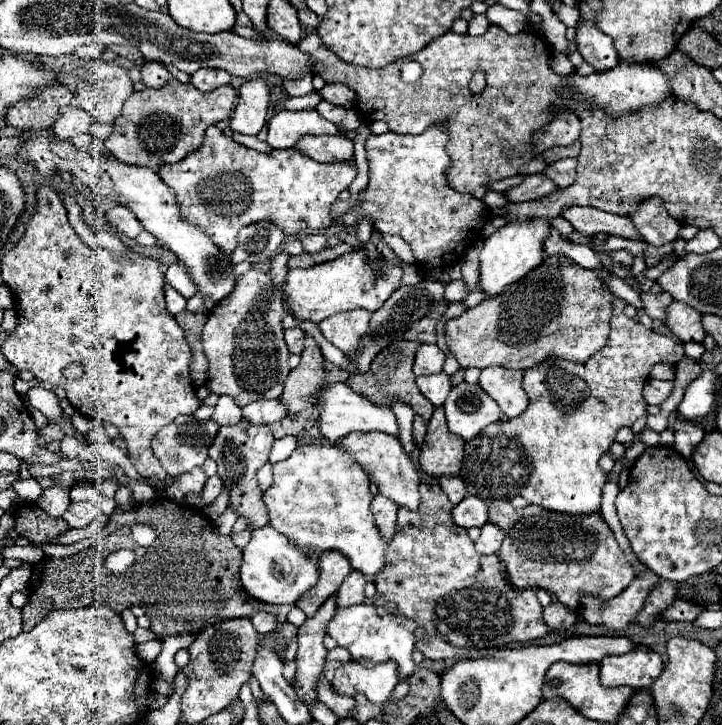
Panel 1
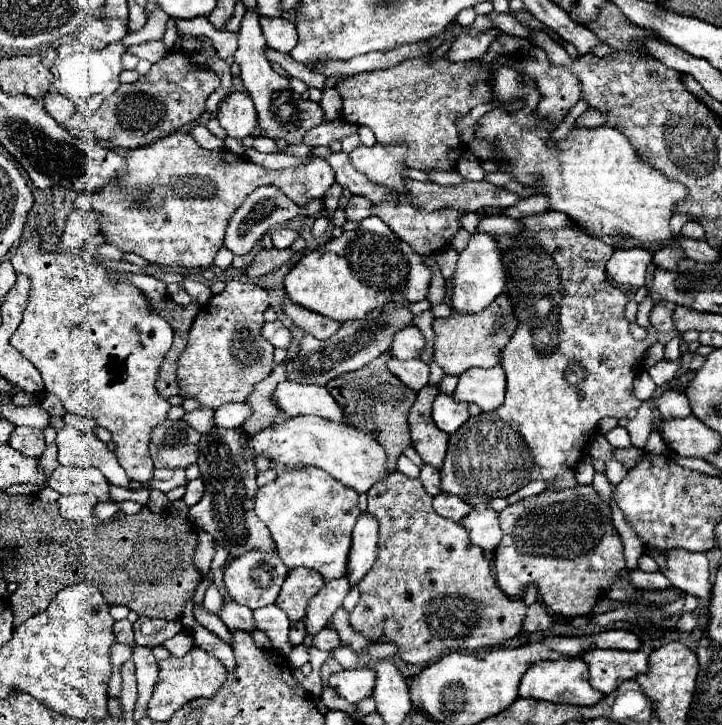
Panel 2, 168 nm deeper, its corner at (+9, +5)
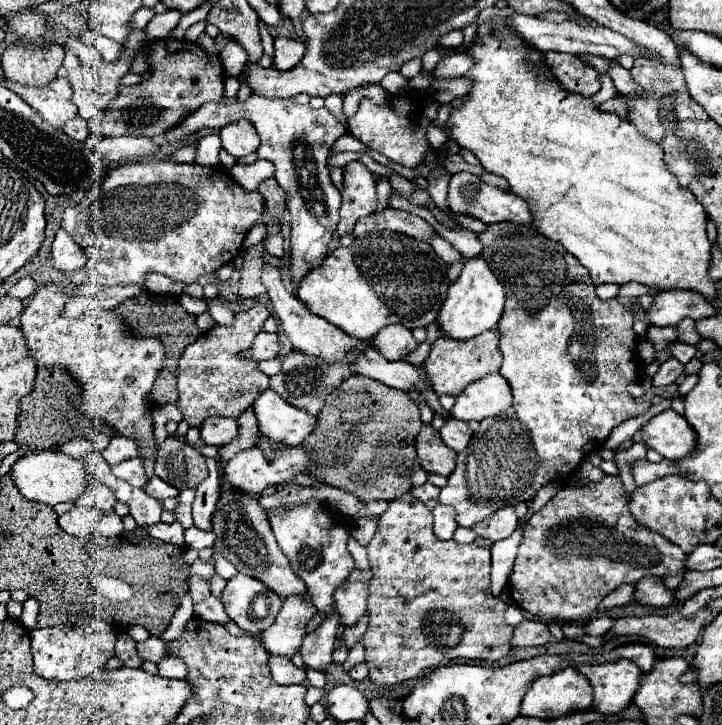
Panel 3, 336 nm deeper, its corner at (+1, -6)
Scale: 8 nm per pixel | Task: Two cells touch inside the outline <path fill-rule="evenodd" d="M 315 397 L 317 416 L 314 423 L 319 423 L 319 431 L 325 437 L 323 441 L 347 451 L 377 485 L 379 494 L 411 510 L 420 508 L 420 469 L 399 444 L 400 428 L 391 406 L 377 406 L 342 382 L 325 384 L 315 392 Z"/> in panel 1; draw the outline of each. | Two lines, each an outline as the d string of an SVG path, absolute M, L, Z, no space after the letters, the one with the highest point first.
M345 383L325 384L315 392L315 397L314 404L317 407L317 416L314 418L314 423L315 421L319 423L319 431L323 433L325 443L335 444L345 434L352 432L383 432L390 436L399 435L400 428L391 406L377 406L361 394L354 393Z
M352 432L345 434L341 440L337 440L335 446L347 451L357 465L361 466L371 482L377 485L379 494L411 510L420 508L420 469L407 456L404 448L401 448L397 436L390 436L383 432Z

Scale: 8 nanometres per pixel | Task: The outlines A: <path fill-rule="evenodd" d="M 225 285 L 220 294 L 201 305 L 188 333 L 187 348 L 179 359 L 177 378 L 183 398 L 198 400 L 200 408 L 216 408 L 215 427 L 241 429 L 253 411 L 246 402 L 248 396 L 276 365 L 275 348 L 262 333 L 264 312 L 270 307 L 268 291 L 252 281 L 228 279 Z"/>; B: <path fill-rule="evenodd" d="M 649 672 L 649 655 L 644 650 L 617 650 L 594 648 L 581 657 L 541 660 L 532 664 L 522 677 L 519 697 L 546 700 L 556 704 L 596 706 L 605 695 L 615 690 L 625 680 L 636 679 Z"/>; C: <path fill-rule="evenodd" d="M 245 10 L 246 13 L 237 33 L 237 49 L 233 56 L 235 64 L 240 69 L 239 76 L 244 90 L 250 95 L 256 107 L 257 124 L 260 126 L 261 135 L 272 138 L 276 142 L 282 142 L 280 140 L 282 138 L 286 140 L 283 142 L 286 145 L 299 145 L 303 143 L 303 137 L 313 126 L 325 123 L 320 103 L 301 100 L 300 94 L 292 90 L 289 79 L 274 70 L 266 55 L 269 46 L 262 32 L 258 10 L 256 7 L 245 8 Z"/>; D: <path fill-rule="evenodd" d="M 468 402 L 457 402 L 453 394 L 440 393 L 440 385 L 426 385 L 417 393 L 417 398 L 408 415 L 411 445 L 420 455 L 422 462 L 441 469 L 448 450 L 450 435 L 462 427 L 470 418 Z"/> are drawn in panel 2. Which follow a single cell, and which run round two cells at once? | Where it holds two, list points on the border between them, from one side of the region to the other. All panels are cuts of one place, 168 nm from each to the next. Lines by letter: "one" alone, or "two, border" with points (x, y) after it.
A: two, border (245, 402), (223, 403), (216, 409)
B: two, border (581, 656), (588, 668), (588, 682), (604, 695)
C: one
D: two, border (439, 393), (433, 399), (431, 418), (438, 427), (449, 435)

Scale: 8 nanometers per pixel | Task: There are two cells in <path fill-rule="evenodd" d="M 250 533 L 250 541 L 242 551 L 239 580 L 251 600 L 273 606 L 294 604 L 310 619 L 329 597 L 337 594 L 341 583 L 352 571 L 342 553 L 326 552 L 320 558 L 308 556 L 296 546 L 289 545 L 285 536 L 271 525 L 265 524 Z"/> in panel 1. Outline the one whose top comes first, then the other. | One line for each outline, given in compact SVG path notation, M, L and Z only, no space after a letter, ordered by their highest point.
M265 524L265 527L251 531L249 543L242 551L242 565L239 572L240 586L247 593L251 600L260 601L273 606L295 604L302 593L309 592L318 581L320 570L318 569L318 558L308 556L296 546L289 545L289 541L282 533L273 529L271 525Z
M339 552L324 553L318 558L318 569L320 576L316 585L309 592L302 593L294 604L305 613L307 619L314 617L321 605L337 594L341 583L352 571L349 561Z

